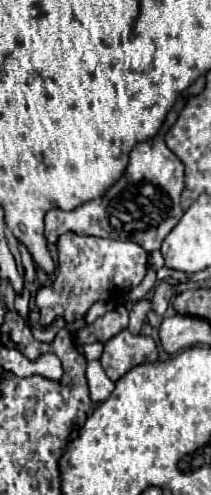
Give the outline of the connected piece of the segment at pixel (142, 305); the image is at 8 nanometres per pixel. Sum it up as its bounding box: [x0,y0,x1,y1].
[128,299,152,335]

